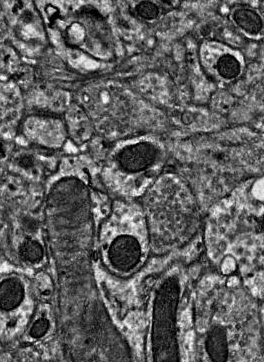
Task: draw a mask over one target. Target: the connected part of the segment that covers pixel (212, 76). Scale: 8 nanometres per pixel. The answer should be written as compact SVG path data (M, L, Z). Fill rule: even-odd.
M204 40L196 45L196 56L202 74L214 85L231 88L241 78L247 79L247 60L237 48Z

